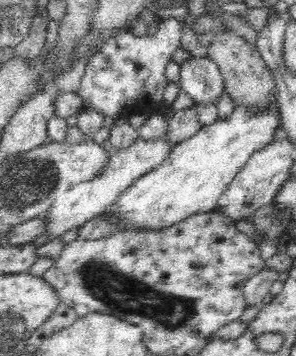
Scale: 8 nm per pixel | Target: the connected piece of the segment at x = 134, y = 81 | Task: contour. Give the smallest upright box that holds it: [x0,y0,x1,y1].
[77,18,179,119]

